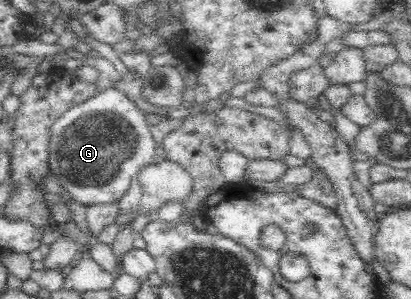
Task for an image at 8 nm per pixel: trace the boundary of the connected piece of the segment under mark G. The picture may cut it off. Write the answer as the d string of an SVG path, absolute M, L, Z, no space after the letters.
M109 87L73 106L53 123L48 150L51 172L80 205L117 202L131 180L153 162L157 146L149 128L145 113L135 102L123 90Z

